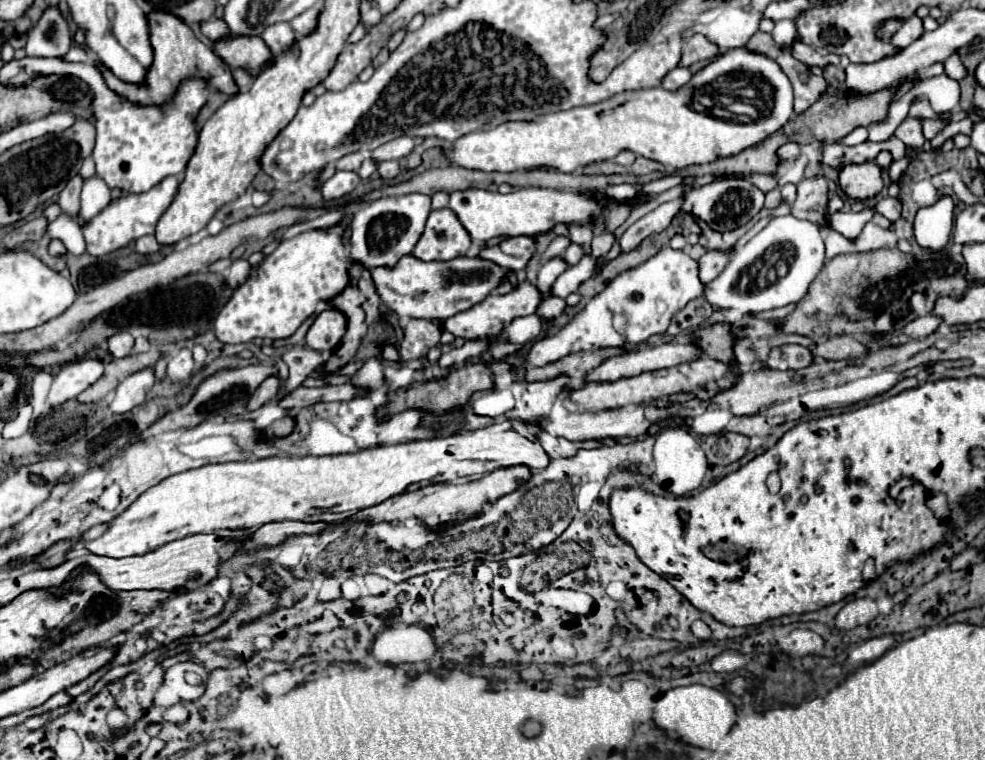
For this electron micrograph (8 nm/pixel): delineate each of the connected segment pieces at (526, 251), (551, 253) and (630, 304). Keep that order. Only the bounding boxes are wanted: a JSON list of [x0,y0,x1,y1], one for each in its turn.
[[479,237,537,271],[539,236,571,263],[527,247,703,367]]

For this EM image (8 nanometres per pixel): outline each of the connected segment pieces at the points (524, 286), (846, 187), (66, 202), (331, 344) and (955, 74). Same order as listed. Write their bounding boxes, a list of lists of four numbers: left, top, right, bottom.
[[445,281,541,359],[839,151,891,199],[59,177,81,221],[305,309,347,351],[943,53,967,81]]

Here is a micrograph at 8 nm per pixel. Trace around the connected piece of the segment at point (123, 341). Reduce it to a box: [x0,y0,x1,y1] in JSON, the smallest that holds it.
[107,333,135,359]

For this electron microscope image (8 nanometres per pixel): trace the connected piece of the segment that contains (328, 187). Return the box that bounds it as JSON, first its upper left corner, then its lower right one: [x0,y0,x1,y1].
[321,171,359,201]

